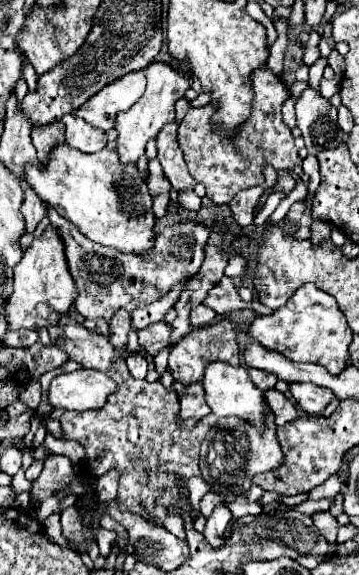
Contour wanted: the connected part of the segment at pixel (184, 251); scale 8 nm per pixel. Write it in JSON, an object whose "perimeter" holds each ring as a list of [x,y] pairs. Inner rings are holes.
{"perimeter":[[[49,208],[47,216],[49,216],[51,224],[59,230],[59,234],[65,242],[69,272],[75,278],[77,288],[79,288],[77,310],[85,318],[107,318],[109,320],[113,316],[113,312],[119,308],[133,312],[137,307],[163,298],[163,294],[167,294],[177,282],[197,274],[197,270],[203,262],[205,244],[209,238],[209,228],[205,224],[175,222],[175,224],[165,226],[161,232],[157,232],[155,254],[147,254],[147,258],[135,258],[133,254],[119,254],[111,248],[91,242],[77,230],[75,224],[67,222],[53,208]],[[97,306],[105,306],[105,308],[97,308]]]}

